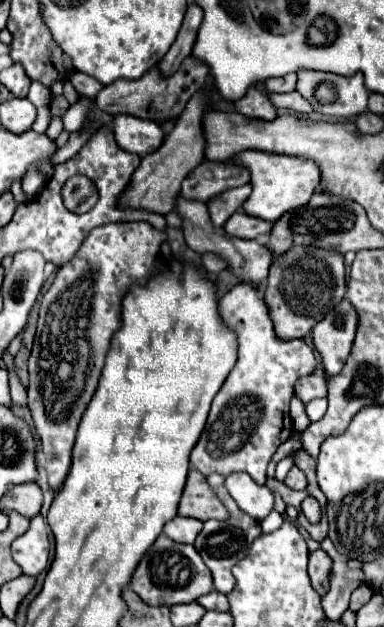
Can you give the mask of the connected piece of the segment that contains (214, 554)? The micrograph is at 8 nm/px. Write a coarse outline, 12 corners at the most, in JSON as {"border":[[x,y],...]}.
{"border":[[224,487],[216,495],[230,519],[208,521],[194,547],[214,589],[234,589],[230,569],[262,533]]}

